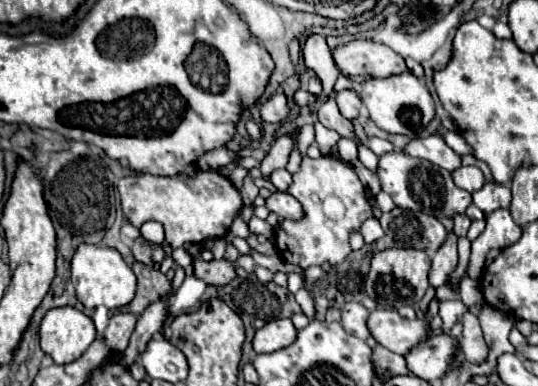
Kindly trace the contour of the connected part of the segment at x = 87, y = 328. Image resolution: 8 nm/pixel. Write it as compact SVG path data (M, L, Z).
M73 307L51 309L41 321L41 349L59 365L79 359L95 337L93 321Z

